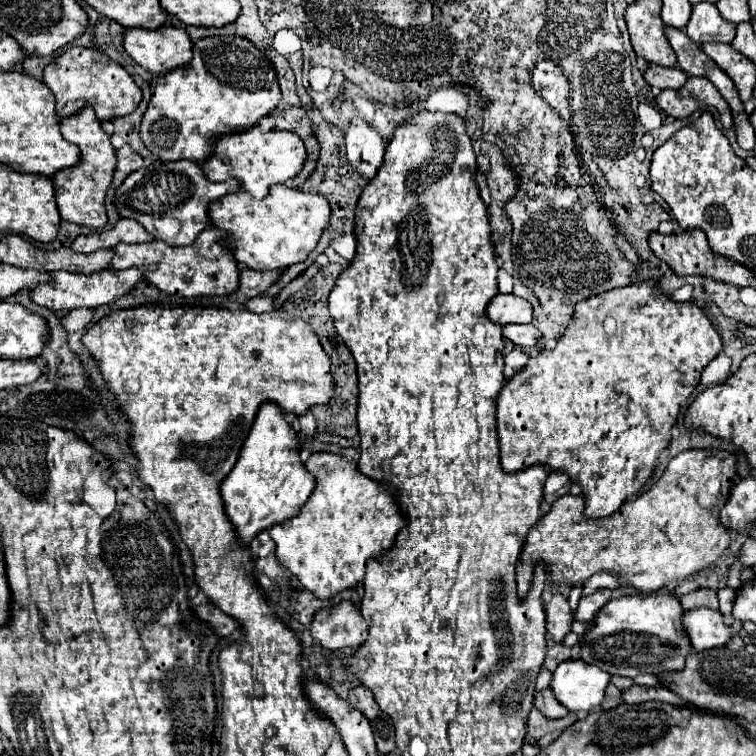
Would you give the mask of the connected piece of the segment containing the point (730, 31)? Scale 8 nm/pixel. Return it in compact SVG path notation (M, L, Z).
M698 2L698 4L692 6L692 16L690 16L688 24L686 24L686 34L696 44L704 44L704 42L724 42L724 44L730 44L734 40L734 28L736 28L736 24L726 22L718 14L718 8L714 4L710 4L710 2Z

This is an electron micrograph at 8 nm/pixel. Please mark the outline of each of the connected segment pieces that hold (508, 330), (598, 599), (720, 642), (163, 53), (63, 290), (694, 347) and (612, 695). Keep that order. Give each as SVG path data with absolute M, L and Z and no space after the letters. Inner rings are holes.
M506 324L504 338L514 342L516 346L534 346L540 340L540 330L532 324Z
M602 588L602 590L596 590L594 594L588 594L588 596L582 596L580 602L578 602L578 608L574 612L574 620L582 622L582 624L588 624L590 618L594 618L594 614L598 612L598 608L602 608L602 604L610 602L612 598L612 592Z
M710 608L686 610L682 616L682 628L694 650L708 650L716 646L724 646L734 632L740 632L742 622L734 622L734 626L724 626L722 614Z
M164 26L158 30L142 30L142 28L130 28L124 32L124 48L126 52L148 72L170 72L174 68L188 66L192 60L192 40L188 38L186 30Z
M128 268L128 270L102 270L98 274L70 274L70 272L52 272L54 284L42 284L32 290L32 300L48 310L54 312L64 312L64 310L74 310L74 308L98 308L104 304L112 304L120 296L132 292L136 284L144 278L146 268Z
M658 280L614 288L578 302L556 346L530 358L528 366L514 374L498 394L496 424L502 468L518 472L532 464L546 464L550 470L562 470L582 486L588 518L614 514L652 476L660 452L670 444L670 430L682 400L690 398L700 372L720 352L722 338L708 314L692 300L674 302L660 292ZM618 444L626 446L618 450Z
M610 684L606 688L606 696L602 700L602 708L614 708L618 704L622 704L622 692L614 684Z

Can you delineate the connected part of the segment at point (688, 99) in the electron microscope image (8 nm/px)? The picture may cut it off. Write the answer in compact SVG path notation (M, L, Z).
M690 76L680 90L662 90L656 96L656 104L674 118L688 118L694 110L712 106L722 114L722 126L732 128L732 114L726 100L718 94L716 86L704 78Z

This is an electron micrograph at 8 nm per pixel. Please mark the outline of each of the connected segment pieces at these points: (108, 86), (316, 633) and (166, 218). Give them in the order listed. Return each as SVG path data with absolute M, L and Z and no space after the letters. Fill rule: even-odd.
M66 48L64 54L56 56L44 68L44 84L56 96L56 112L60 118L74 116L82 108L92 106L98 120L114 120L132 114L142 100L142 90L136 86L132 76L120 64L110 60L102 50L96 48Z
M344 600L334 608L318 610L310 624L310 632L324 648L340 650L346 646L358 648L362 640L366 640L368 626L360 610L350 600Z
M190 160L164 162L160 166L148 166L130 174L124 184L118 188L114 204L122 218L132 218L140 222L150 234L158 240L164 240L172 246L188 246L196 236L210 226L208 206L218 198L238 192L242 182L230 178L226 182L210 182L202 166Z

